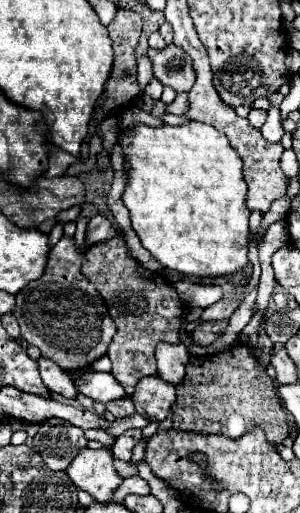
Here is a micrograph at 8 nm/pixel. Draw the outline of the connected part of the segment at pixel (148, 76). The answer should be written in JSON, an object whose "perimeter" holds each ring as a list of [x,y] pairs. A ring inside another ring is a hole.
{"perimeter":[[[144,55],[144,57],[140,57],[140,59],[138,59],[138,83],[140,83],[142,87],[146,87],[146,85],[148,85],[148,81],[152,81],[152,77],[154,77],[152,61]]]}

